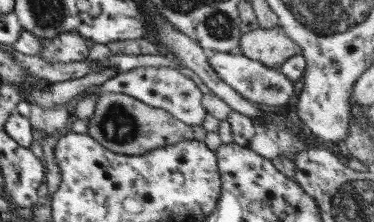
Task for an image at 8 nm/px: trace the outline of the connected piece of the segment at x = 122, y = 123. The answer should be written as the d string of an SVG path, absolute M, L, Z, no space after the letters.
M100 92L95 110L86 121L89 137L110 152L126 156L142 156L154 152L154 149L195 139L191 125L186 125L166 110L150 107L125 93Z

